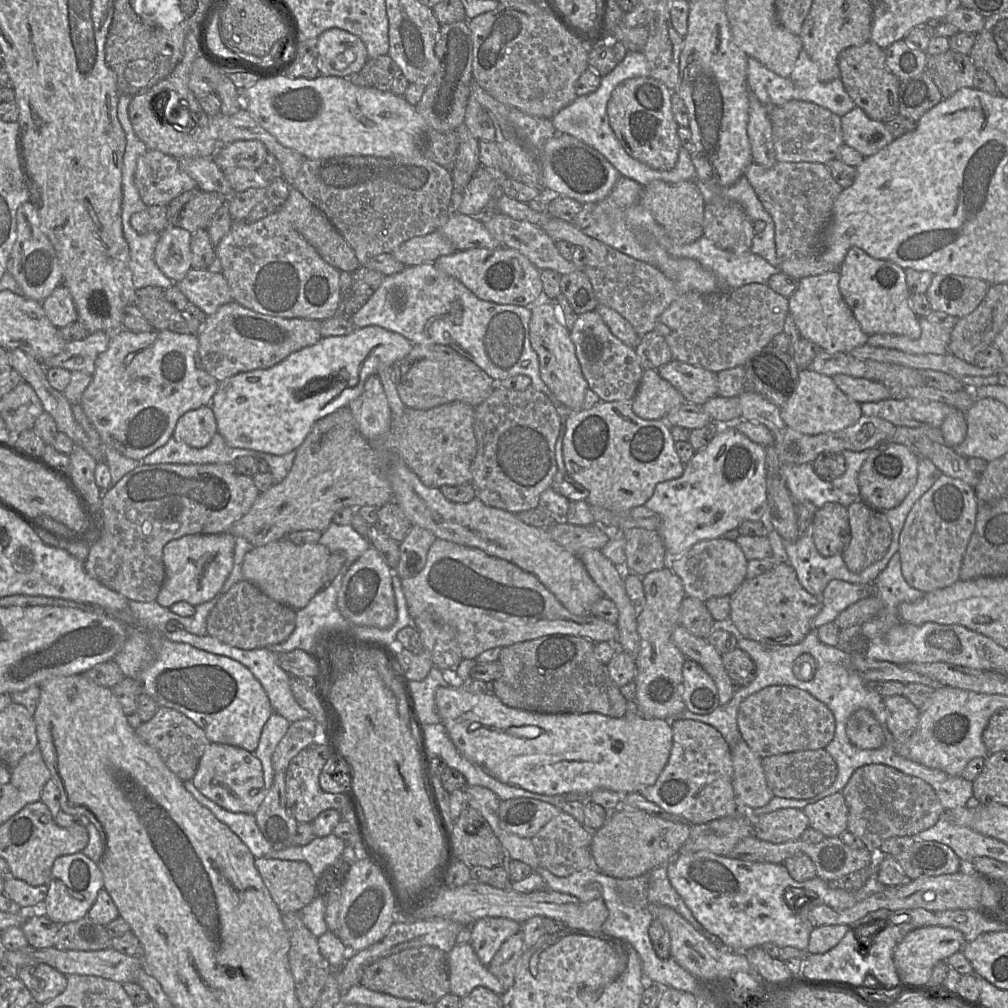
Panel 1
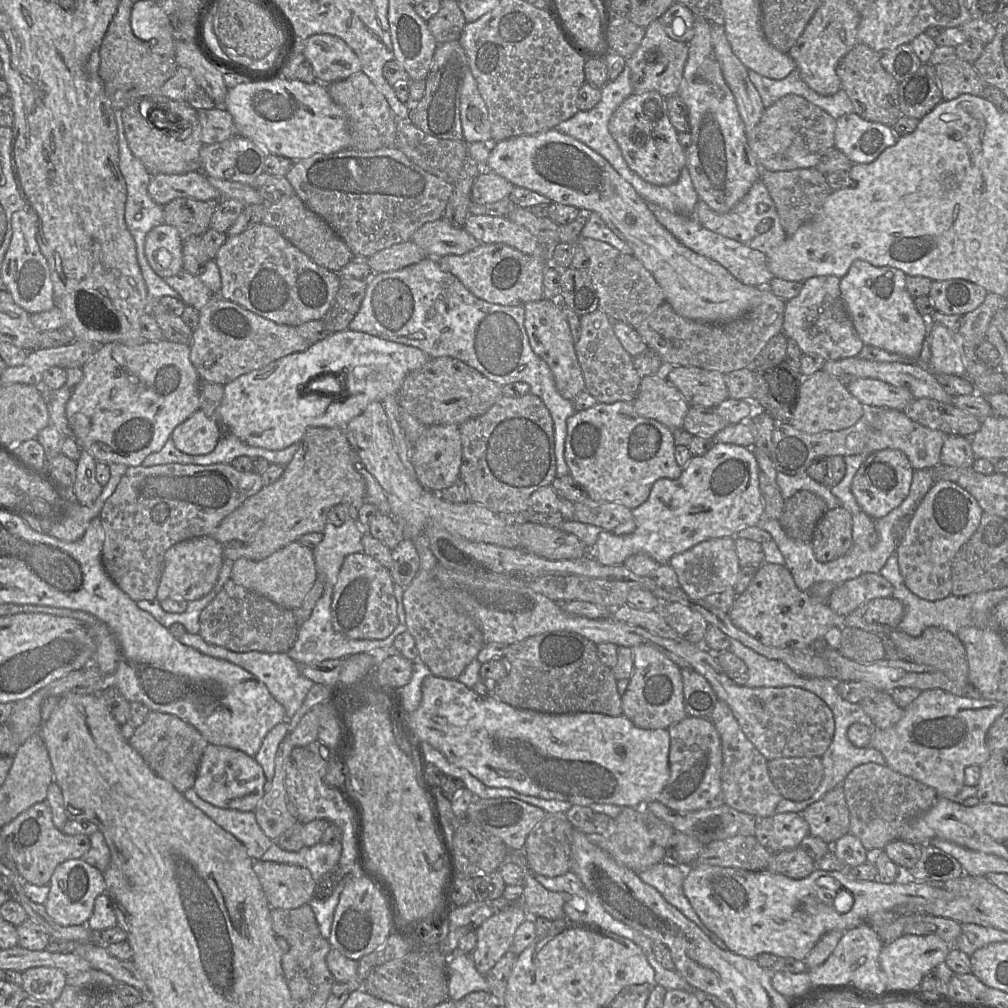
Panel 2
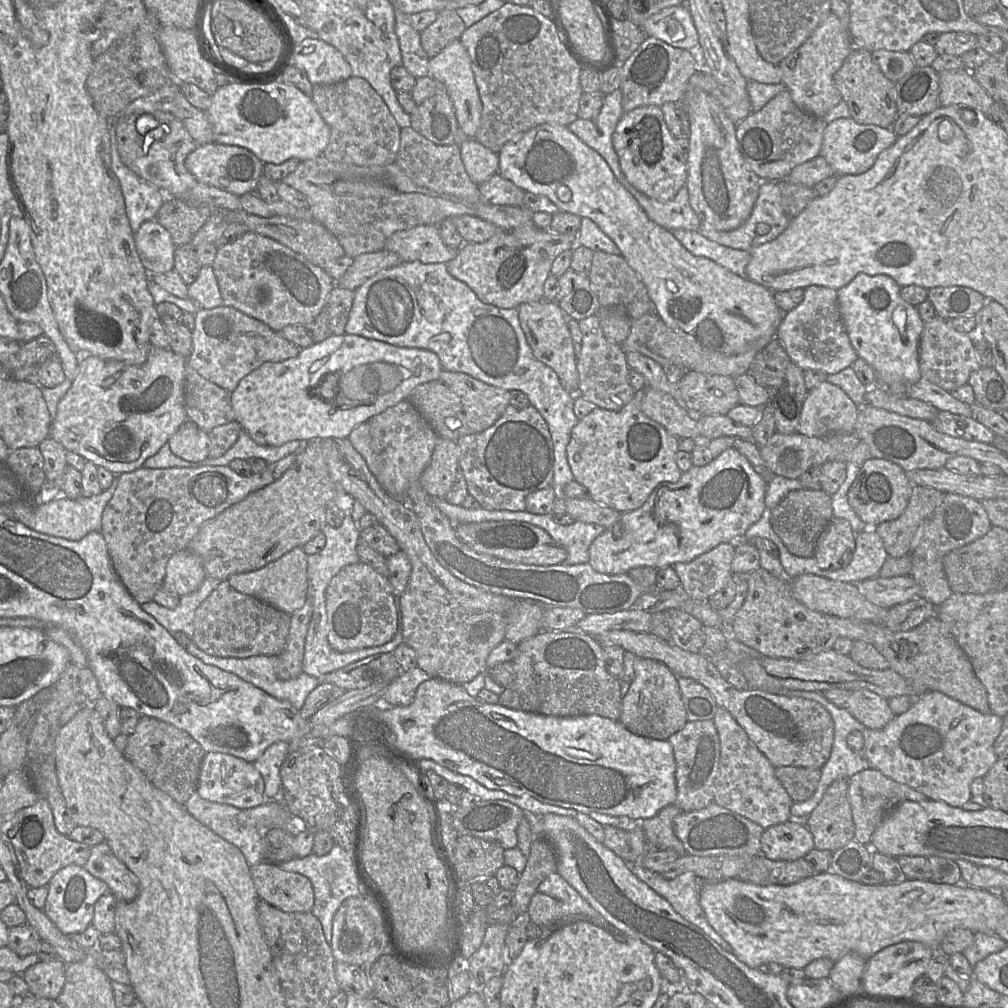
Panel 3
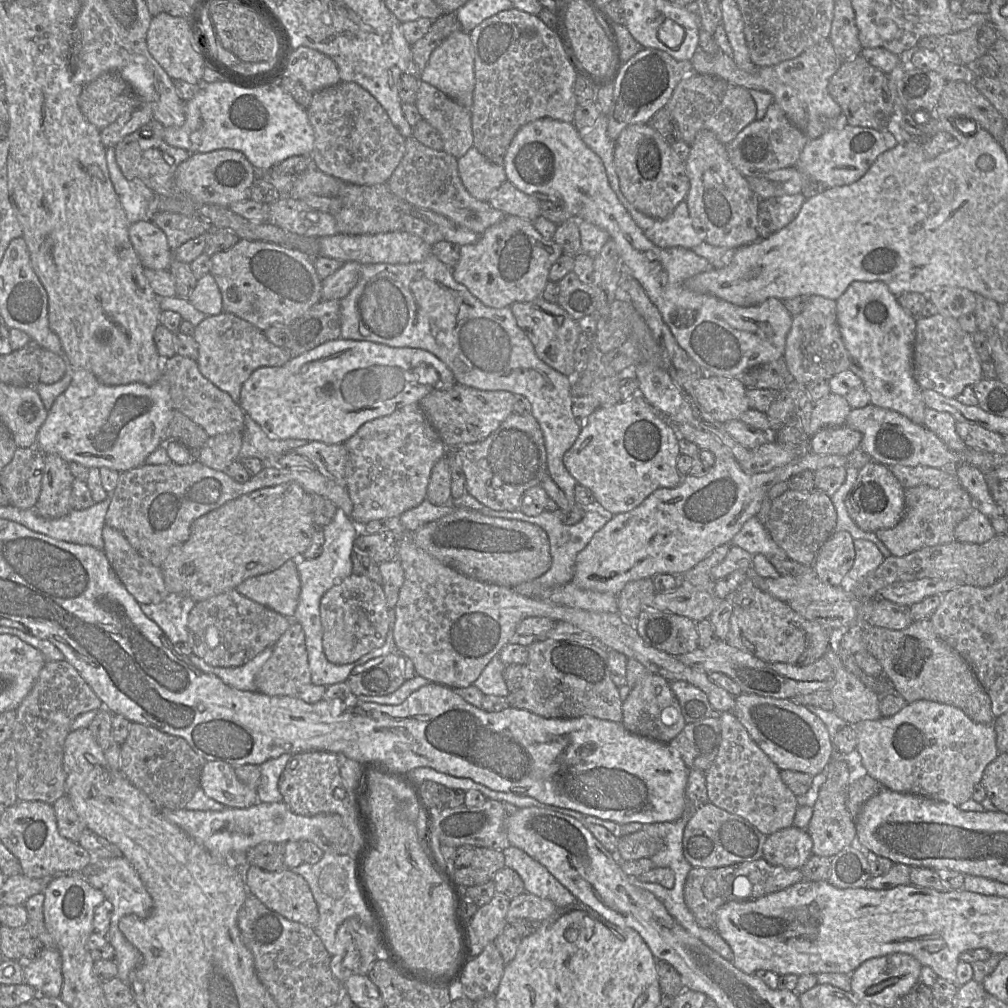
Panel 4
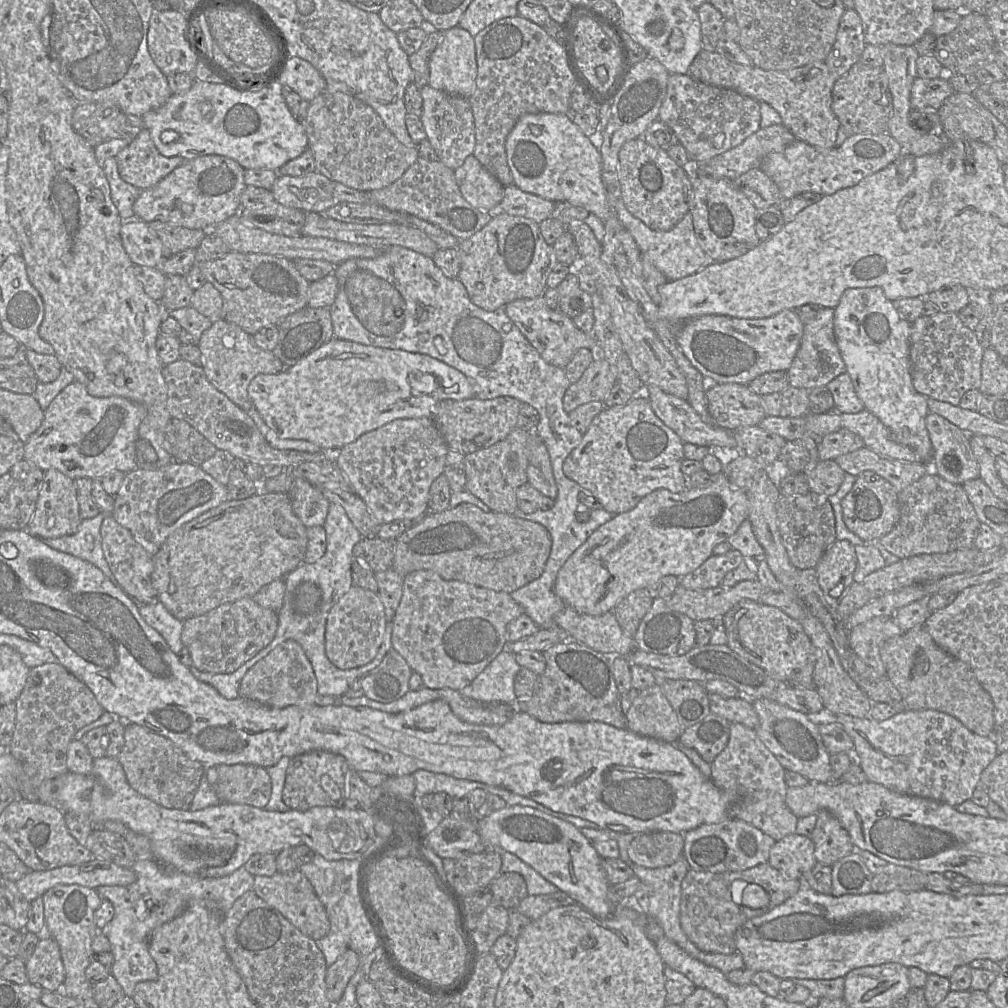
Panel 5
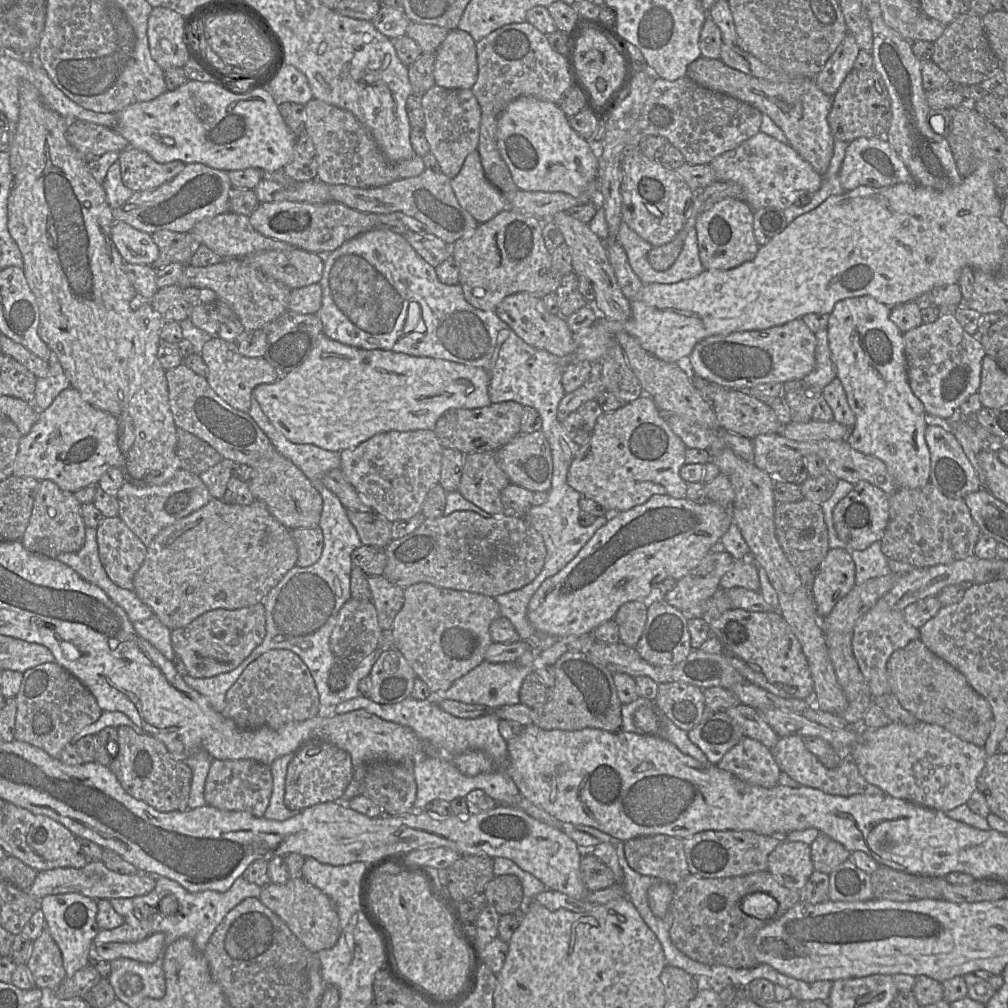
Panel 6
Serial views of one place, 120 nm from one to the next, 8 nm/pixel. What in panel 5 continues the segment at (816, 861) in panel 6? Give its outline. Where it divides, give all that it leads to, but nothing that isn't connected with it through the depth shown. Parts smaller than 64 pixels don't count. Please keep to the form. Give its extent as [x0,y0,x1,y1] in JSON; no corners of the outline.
[810,809,854,866]

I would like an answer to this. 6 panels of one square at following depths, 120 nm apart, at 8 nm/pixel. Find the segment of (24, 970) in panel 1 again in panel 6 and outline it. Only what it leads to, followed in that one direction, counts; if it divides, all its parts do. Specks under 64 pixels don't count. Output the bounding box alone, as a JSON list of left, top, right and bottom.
[26,927,66,989]

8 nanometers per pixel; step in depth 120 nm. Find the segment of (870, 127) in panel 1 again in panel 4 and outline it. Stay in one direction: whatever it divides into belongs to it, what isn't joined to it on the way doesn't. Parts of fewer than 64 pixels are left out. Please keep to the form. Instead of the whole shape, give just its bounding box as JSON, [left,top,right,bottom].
[795,125,897,189]

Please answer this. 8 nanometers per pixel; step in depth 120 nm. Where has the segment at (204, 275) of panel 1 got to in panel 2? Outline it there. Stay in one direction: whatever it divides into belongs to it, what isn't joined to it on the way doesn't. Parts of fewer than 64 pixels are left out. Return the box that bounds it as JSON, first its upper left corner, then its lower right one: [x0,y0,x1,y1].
[164,269,217,310]

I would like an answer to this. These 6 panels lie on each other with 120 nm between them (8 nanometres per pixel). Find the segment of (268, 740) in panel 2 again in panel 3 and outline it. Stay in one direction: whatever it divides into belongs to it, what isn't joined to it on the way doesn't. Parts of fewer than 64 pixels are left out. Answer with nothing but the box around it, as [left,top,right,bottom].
[253,741,289,799]

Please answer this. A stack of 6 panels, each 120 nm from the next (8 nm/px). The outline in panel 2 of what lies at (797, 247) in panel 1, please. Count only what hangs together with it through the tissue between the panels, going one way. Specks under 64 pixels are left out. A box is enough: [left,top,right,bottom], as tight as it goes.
[759,167,833,237]

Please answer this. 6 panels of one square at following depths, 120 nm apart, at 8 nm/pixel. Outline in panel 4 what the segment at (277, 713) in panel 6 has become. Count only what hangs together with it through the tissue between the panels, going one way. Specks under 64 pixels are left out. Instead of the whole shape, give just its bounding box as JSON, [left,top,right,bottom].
[255,621,311,697]

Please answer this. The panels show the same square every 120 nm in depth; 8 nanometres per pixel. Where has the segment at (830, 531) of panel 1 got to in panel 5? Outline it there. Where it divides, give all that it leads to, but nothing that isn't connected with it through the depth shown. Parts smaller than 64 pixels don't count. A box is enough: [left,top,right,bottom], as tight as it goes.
[815,540,856,600]

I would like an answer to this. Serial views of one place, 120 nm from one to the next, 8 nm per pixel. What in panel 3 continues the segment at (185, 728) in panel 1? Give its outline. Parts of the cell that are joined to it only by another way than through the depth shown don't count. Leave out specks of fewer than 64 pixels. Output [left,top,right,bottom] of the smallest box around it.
[122,717,206,805]

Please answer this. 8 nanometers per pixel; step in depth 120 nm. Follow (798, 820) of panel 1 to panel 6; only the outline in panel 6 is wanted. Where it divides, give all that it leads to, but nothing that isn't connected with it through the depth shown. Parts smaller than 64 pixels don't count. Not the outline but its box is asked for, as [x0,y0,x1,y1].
[767,841,814,892]

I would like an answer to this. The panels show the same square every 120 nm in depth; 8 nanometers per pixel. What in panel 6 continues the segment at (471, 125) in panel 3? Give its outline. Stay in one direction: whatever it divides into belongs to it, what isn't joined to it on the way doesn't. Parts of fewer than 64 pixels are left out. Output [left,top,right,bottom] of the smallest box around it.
[435,30,477,89]

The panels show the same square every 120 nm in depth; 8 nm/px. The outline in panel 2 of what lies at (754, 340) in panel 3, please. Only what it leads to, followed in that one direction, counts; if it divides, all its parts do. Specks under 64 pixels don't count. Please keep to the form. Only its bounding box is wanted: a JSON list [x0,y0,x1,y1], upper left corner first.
[486,129,763,324]

